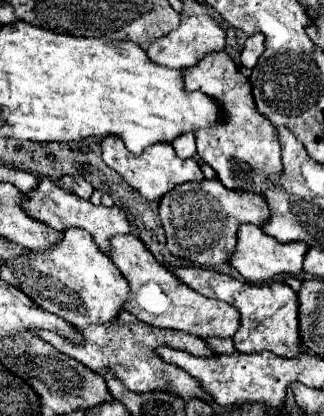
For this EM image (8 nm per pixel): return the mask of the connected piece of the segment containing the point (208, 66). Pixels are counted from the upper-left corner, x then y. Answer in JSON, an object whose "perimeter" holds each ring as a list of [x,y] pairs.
{"perimeter":[[[223,50],[209,52],[197,64],[183,68],[183,84],[187,90],[211,96],[225,112],[219,126],[199,128],[199,132],[195,132],[197,154],[217,172],[223,186],[261,194],[263,188],[267,188],[267,180],[277,178],[283,172],[283,164],[275,126],[257,112],[251,96],[251,82],[239,72],[231,56]]]}

